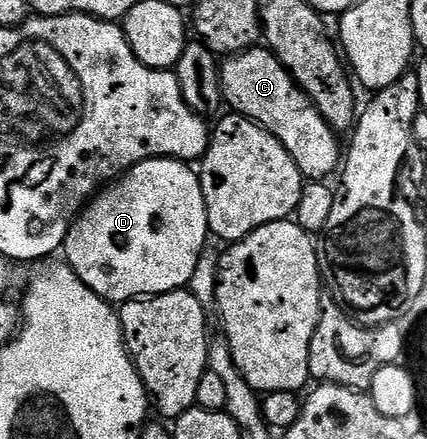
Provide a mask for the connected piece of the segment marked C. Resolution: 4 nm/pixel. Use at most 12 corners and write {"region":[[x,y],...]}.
{"region":[[276,54],[227,57],[224,104],[324,182],[342,140]]}

